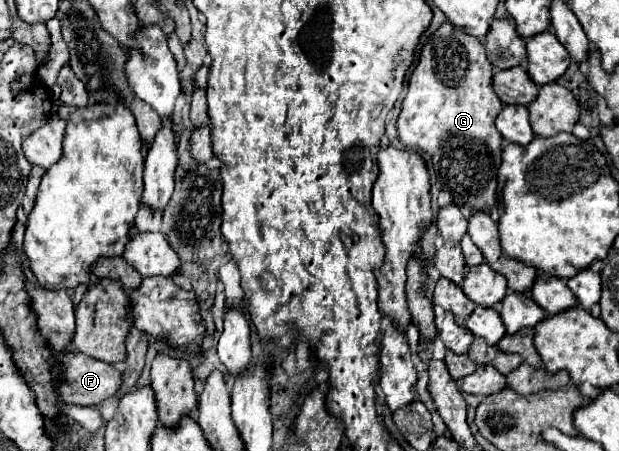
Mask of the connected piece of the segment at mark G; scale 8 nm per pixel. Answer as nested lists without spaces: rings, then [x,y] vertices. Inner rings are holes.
[[[443,23],[425,43],[419,63],[409,79],[409,91],[401,107],[401,115],[397,119],[399,141],[405,149],[415,149],[433,157],[433,167],[437,171],[439,181],[443,183],[443,191],[449,191],[453,197],[453,205],[467,207],[473,211],[491,211],[499,203],[497,195],[497,171],[501,165],[501,133],[495,127],[495,117],[503,109],[501,99],[495,95],[491,87],[493,65],[489,63],[483,43],[475,41],[475,37],[467,37],[461,29],[455,29],[451,23]]]

